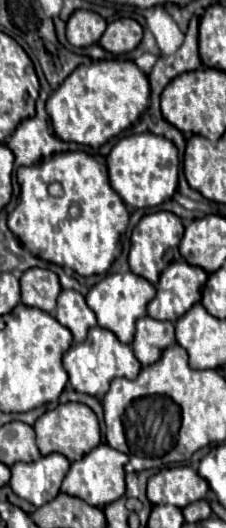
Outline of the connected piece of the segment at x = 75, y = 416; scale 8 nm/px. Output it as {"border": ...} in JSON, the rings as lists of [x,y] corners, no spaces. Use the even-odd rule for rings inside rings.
{"border":[[[67,402],[59,404],[55,410],[45,412],[37,422],[35,422],[35,432],[37,432],[37,446],[43,456],[59,452],[67,456],[71,462],[81,460],[87,452],[91,452],[99,442],[101,442],[101,432],[99,432],[99,422],[97,416],[91,408],[85,404],[77,402]]]}

